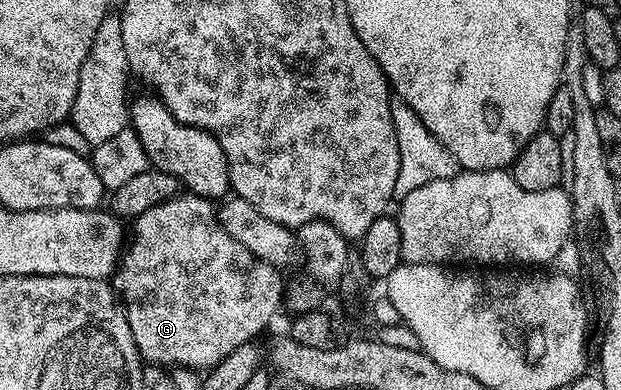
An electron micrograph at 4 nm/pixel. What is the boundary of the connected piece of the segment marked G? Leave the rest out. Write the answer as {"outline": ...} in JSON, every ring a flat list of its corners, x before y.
{"outline":[[176,196,170,201,165,201,144,211,139,217,133,218,134,234,131,237,129,234,128,244,119,260,118,268,112,274,112,288,117,293,122,308,126,311,128,327,132,331,132,339,138,348,138,356,142,358,143,362,163,367,209,371,242,344,248,344,260,338,258,336,269,327,270,320,278,313,278,308,284,305,284,297,282,301,283,274,279,270,273,269,268,263,261,261,256,255,252,255,252,251,248,251,248,247,244,247,244,243,240,243,236,239,232,239,232,235,228,235,228,231,224,231,215,220,216,209,215,206,210,206,213,204,209,200,191,200,189,196,186,196,187,198,185,196]]}

